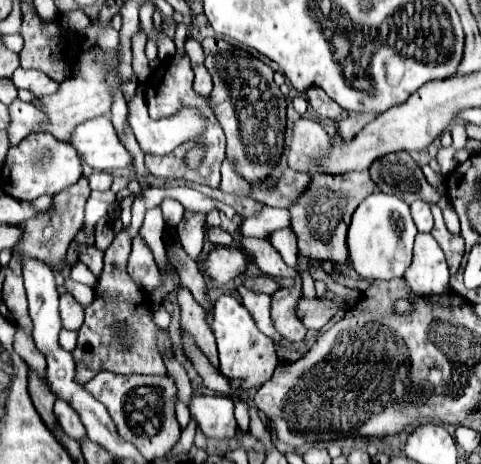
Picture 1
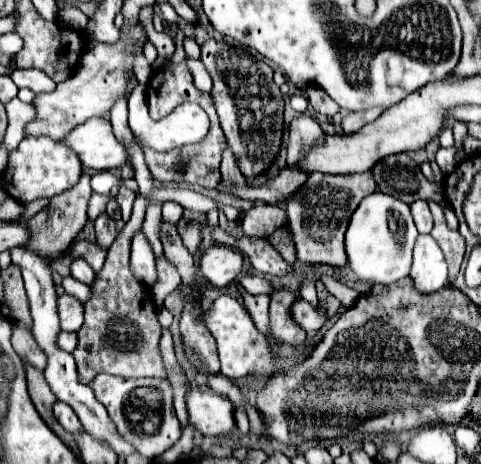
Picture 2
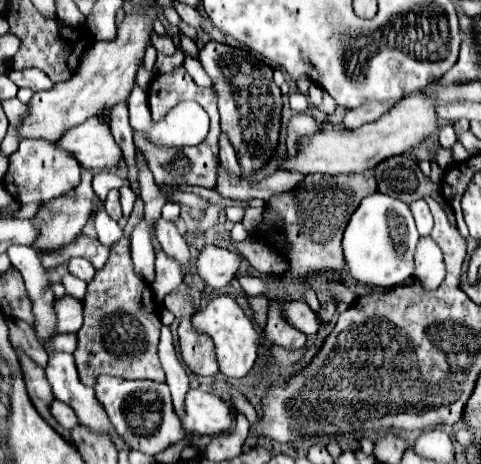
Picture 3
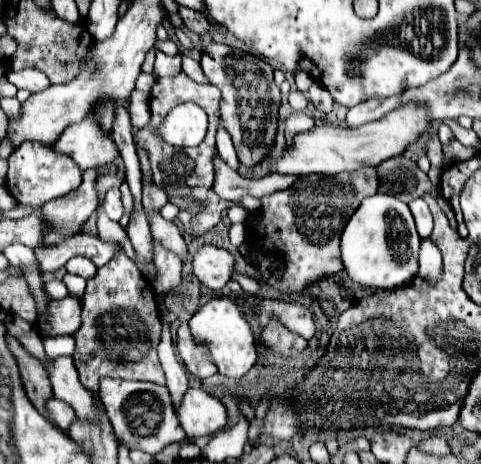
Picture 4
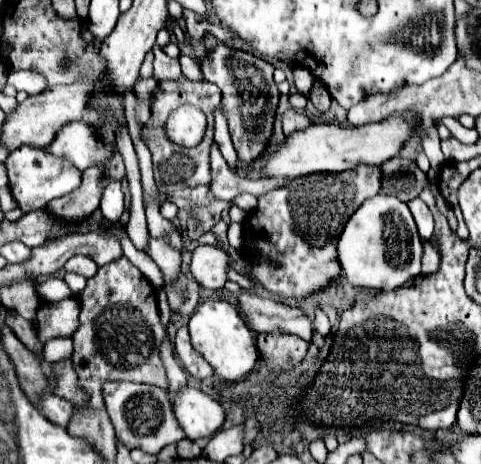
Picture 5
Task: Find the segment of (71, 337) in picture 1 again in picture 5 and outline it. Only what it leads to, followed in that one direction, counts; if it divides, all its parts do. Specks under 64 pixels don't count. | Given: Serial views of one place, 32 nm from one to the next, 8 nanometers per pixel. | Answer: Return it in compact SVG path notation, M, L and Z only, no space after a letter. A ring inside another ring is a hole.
M56 338L50 340L48 344L44 344L44 352L42 358L46 362L58 362L62 358L70 358L72 356L72 340L70 338Z

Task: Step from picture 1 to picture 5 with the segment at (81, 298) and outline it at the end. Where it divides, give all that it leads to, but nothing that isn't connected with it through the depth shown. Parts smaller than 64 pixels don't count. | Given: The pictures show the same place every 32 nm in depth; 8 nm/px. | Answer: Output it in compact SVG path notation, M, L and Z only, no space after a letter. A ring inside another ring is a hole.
M66 272L64 280L66 280L66 284L70 286L70 290L72 290L74 294L78 294L78 292L84 290L84 284L86 284L86 278L84 278L84 276L74 274L74 272Z

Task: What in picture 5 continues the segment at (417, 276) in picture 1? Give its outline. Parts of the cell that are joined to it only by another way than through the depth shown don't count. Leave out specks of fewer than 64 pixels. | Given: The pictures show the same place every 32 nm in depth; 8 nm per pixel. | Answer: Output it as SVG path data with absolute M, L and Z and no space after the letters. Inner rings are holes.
M424 242L424 256L422 256L421 276L430 276L436 273L440 264L440 254L432 248L430 242Z

